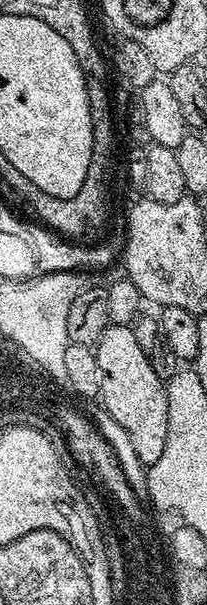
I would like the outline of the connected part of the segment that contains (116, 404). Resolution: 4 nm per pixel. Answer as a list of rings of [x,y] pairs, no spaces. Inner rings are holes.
[[[110,325],[105,328],[95,346],[97,362],[99,363],[99,405],[104,416],[114,421],[118,430],[127,431],[130,439],[129,447],[134,449],[138,461],[146,467],[154,465],[163,456],[163,446],[167,444],[167,395],[165,381],[155,371],[149,362],[148,352],[139,347],[135,340],[134,330],[129,325]]]

